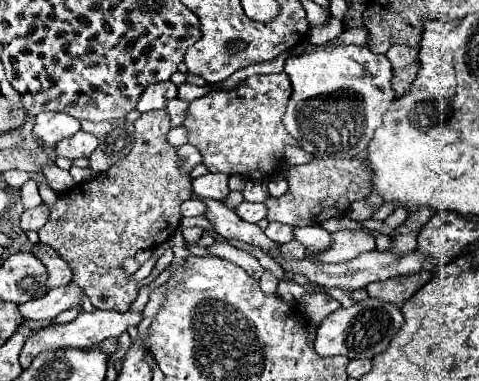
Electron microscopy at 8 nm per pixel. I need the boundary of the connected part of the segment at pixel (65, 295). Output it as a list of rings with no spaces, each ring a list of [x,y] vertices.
[[[70,282],[64,288],[48,290],[46,296],[42,298],[36,298],[26,304],[18,304],[18,312],[24,320],[50,320],[56,318],[60,312],[80,304],[82,296],[84,292],[80,292],[80,288],[76,288],[76,284]]]

